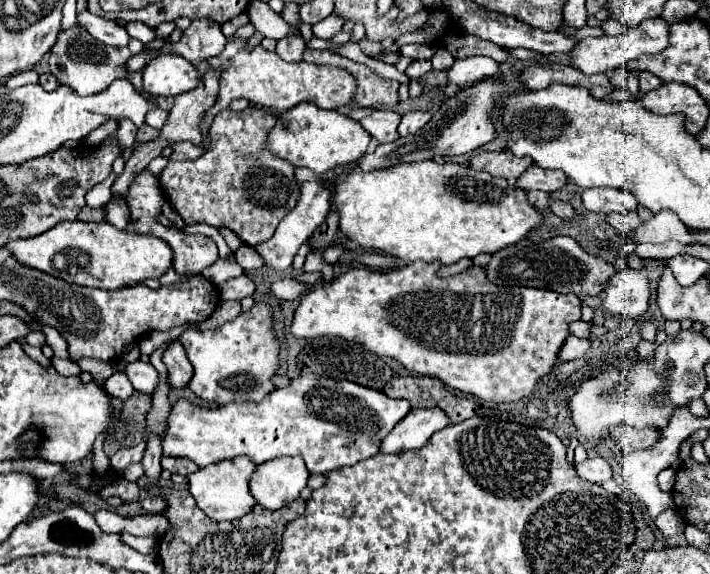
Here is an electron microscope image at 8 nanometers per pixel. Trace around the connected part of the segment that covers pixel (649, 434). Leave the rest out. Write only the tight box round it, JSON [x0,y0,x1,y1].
[612,426,660,454]

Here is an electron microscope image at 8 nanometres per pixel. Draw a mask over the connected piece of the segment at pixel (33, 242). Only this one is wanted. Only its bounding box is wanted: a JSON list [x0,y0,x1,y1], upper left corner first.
[4,222,172,290]

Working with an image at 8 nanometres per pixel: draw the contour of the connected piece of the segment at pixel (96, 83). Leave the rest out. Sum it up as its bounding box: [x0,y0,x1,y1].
[48,24,130,96]

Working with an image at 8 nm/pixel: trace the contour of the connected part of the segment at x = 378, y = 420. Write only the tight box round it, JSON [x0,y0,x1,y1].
[162,374,408,474]

